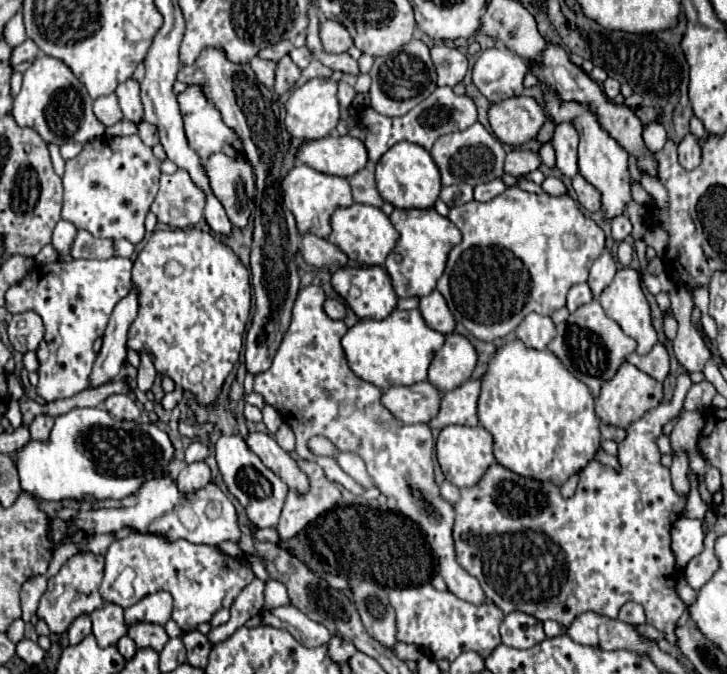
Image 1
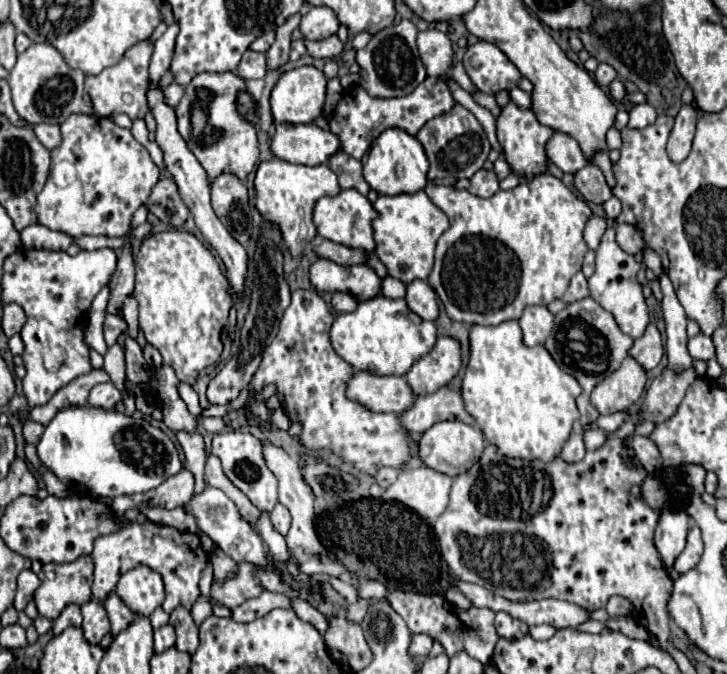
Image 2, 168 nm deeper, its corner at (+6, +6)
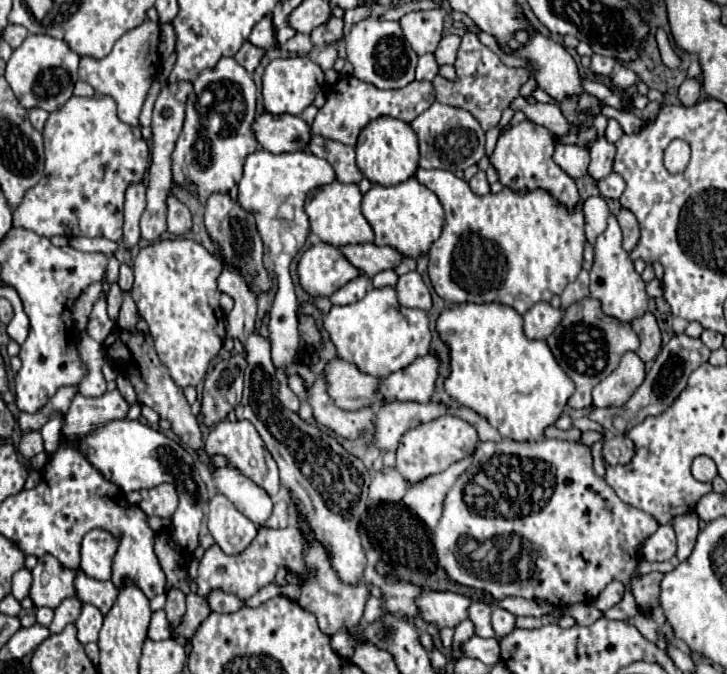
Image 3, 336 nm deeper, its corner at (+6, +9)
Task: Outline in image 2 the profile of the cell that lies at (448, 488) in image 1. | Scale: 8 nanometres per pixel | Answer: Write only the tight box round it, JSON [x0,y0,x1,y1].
[384,468,452,522]

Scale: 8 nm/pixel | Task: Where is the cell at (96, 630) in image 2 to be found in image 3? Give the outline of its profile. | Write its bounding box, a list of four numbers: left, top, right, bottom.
[76,605,104,645]

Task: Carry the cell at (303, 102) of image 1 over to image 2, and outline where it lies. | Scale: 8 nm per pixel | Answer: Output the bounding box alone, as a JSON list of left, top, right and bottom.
[270,66,326,124]

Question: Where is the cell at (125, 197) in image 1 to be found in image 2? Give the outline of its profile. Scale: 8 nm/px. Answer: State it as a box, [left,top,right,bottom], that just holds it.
[36,114,158,238]

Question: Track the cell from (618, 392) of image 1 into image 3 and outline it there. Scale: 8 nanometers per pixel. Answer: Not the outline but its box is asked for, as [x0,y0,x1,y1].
[594,353,644,407]

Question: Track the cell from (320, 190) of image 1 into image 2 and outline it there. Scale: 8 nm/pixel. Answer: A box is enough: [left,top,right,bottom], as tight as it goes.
[254,156,340,256]

